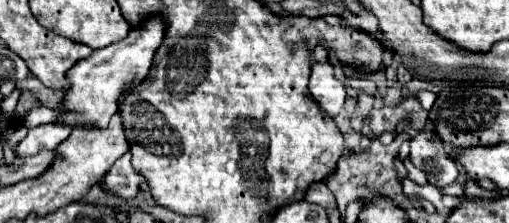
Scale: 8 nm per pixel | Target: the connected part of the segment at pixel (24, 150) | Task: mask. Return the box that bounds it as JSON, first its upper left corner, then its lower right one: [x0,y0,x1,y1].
[16,122,72,156]

